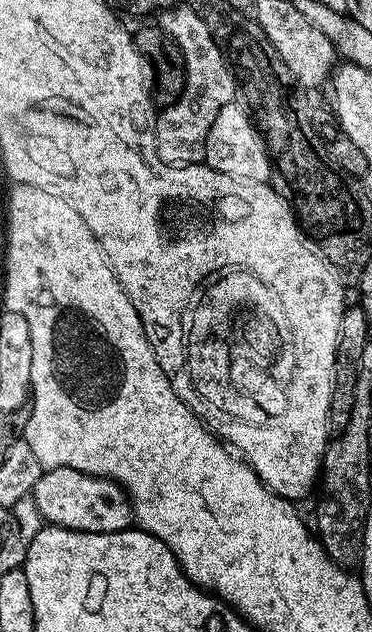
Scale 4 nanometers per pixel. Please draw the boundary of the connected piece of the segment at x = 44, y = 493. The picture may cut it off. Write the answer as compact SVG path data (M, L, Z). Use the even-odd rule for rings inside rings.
M73 467L44 469L33 487L30 500L46 524L86 533L120 533L133 525L131 498L116 481L94 477Z

